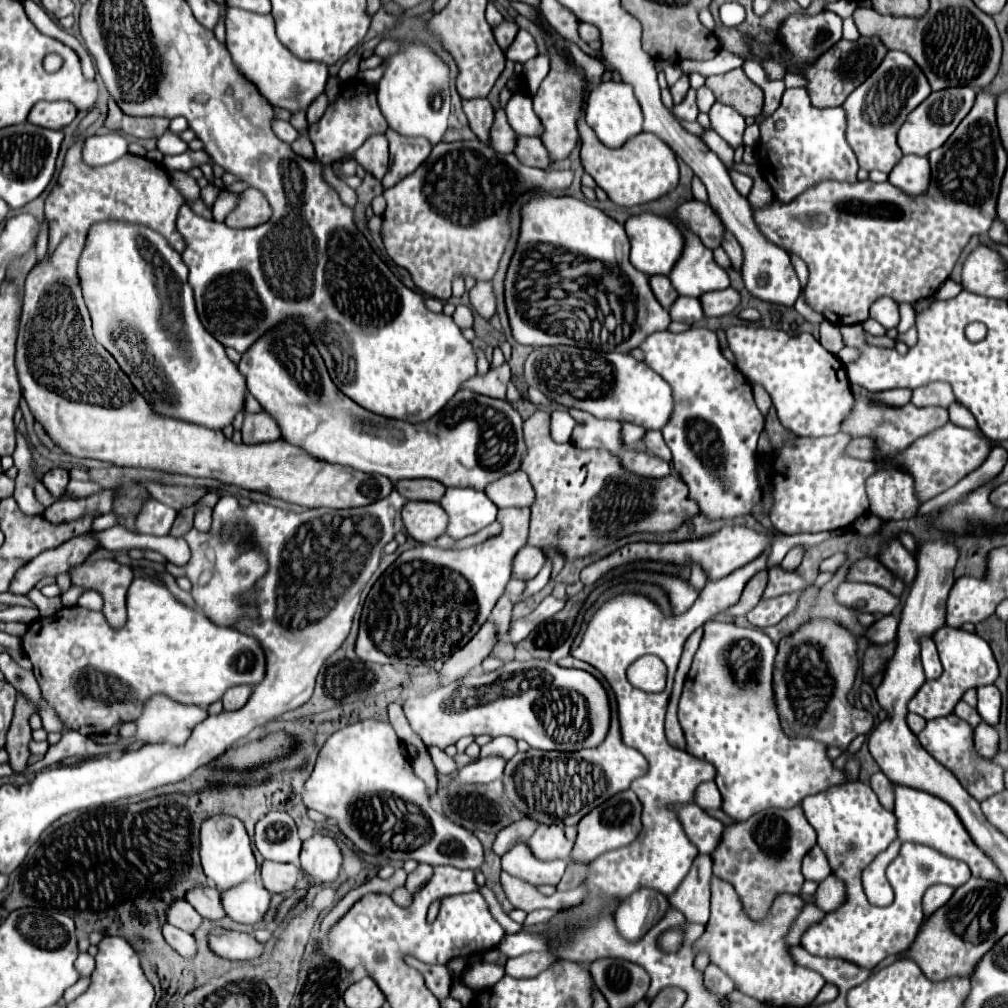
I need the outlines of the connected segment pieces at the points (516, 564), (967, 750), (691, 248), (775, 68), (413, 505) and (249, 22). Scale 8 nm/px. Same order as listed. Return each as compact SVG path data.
M529 545L521 547L519 553L513 557L513 563L511 563L513 565L513 577L523 579L523 581L533 579L541 571L545 559L547 557L545 557L545 553L541 549L529 547Z
M947 715L939 717L933 721L927 721L927 727L917 735L919 743L931 757L935 757L941 765L945 765L965 787L965 791L977 799L979 803L985 801L987 797L1001 793L1003 791L1003 767L995 765L991 759L981 757L975 747L973 747L973 727L959 719L957 715Z
M671 213L667 217L671 223L675 223L679 227L679 231L683 233L683 239L685 239L681 259L669 273L671 283L677 289L677 293L689 295L689 297L701 297L701 293L707 293L707 291L727 289L729 275L715 263L713 251L709 251L701 243L701 239L675 217L675 213Z
M767 59L767 63L761 63L761 65L767 71L769 79L783 79L785 77L785 65L781 65L781 61Z
M409 501L409 505L403 507L403 525L407 533L419 541L419 543L431 543L435 541L447 525L445 511L439 503L429 501Z
M227 7L225 13L227 49L237 69L259 89L271 105L287 111L307 109L311 101L323 93L327 83L327 67L315 61L297 59L275 35L275 23L271 15L259 15L235 7Z

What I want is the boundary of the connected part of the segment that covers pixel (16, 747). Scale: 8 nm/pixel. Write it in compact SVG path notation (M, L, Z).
M17 697L15 705L15 717L11 723L11 729L7 733L7 753L9 753L9 765L15 773L23 773L27 769L29 759L29 741L31 741L31 727L29 717L33 715L33 707L25 697Z

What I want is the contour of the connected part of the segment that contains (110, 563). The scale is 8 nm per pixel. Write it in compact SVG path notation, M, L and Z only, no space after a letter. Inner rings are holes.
M114 559L86 560L71 571L73 585L93 589L103 597L103 615L113 629L123 627L127 621L125 593L133 578L132 568Z

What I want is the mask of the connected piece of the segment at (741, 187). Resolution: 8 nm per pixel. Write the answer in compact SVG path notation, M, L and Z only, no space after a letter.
M733 171L731 173L731 179L733 179L733 185L735 185L735 189L741 193L741 195L749 195L749 191L751 191L751 187L753 187L753 179L749 177L749 175L743 175L743 173L739 173L739 171Z

